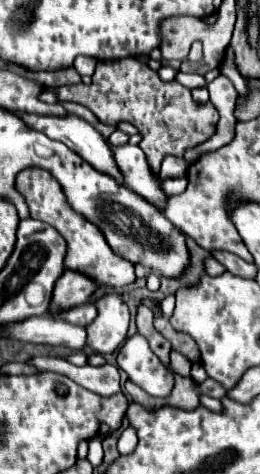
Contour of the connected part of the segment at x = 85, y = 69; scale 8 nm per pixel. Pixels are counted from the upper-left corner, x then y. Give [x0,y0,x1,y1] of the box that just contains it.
[74,57,96,75]

